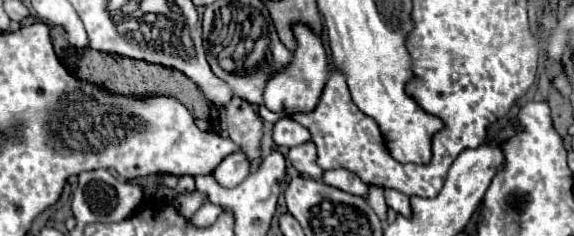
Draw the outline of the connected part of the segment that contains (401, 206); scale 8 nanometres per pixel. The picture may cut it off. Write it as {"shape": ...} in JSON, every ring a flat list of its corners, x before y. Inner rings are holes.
{"shape":[[387,188,385,190,385,200,387,200,387,206,393,208,397,214,401,214,405,218,413,216,413,210,411,210,411,204,409,204,409,196,405,196,403,192]]}

